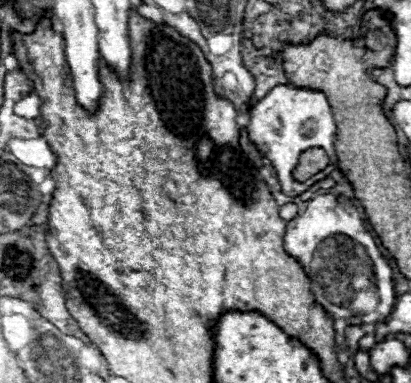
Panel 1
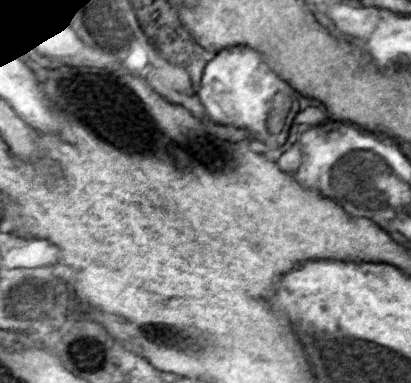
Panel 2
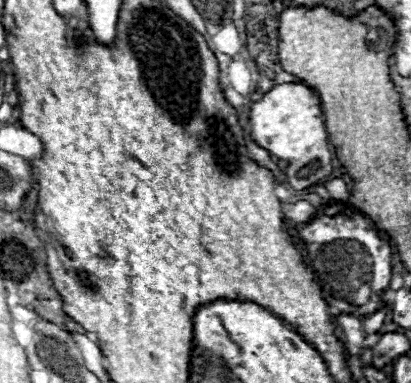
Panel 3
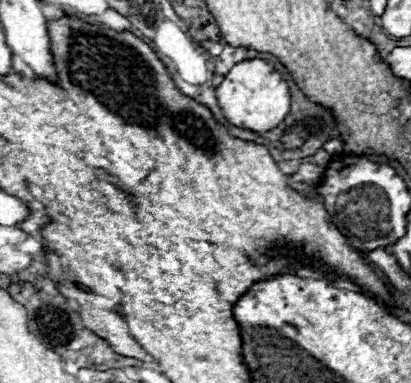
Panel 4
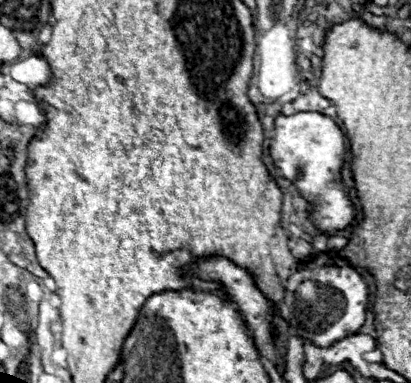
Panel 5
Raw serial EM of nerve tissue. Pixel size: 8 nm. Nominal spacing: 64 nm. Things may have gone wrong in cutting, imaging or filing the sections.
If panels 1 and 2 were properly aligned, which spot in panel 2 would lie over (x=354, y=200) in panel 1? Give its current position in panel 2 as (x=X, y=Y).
(x=334, y=116)

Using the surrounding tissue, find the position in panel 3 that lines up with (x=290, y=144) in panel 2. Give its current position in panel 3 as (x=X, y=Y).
(x=302, y=199)

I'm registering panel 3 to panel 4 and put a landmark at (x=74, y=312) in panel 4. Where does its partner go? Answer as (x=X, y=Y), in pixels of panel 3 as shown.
(x=39, y=255)

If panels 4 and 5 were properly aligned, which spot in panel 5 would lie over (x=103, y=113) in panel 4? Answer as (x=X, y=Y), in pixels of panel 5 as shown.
(x=176, y=66)

